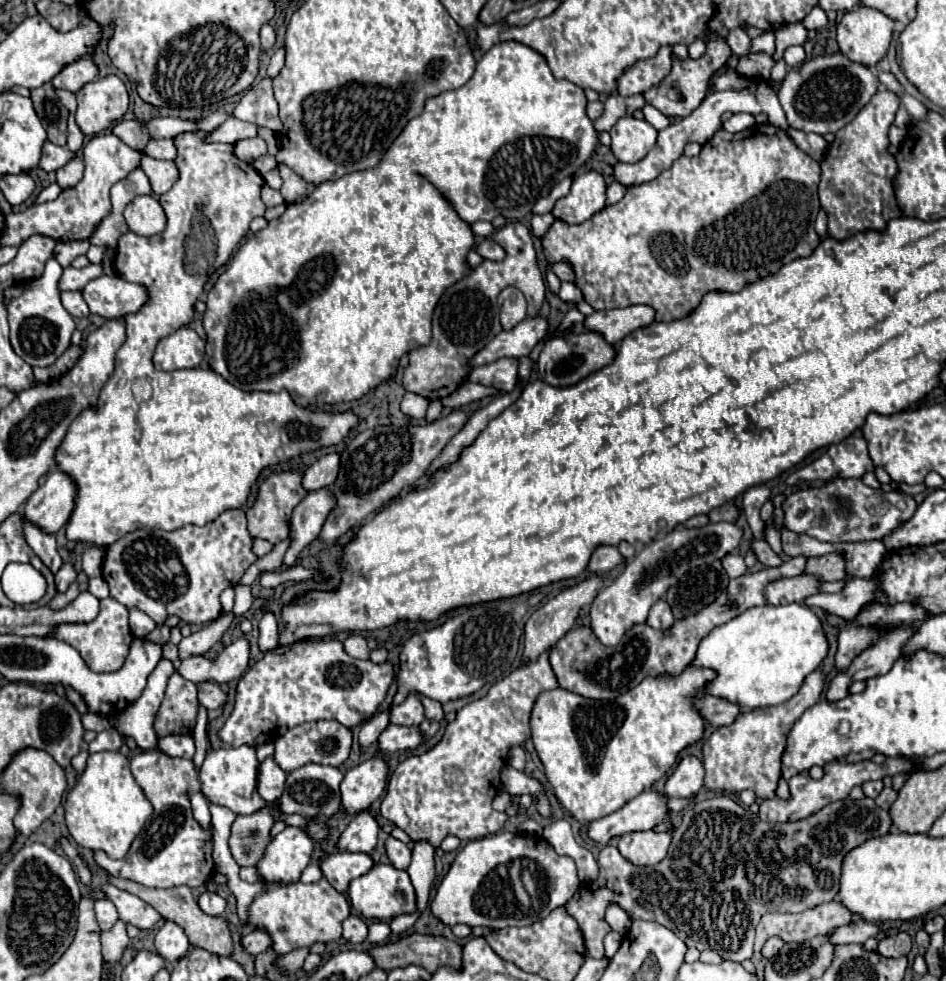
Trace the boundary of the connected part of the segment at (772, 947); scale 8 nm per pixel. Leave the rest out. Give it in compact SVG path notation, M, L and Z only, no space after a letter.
M769 937L767 941L765 941L765 945L763 945L763 957L773 957L773 955L777 955L779 951L781 951L781 947L783 947L785 943L779 939L779 937Z

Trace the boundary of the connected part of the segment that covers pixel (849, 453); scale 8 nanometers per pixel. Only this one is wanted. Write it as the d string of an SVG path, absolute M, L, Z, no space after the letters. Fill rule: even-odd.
M857 429L851 437L841 443L829 445L827 453L815 459L813 463L793 471L786 479L789 486L797 485L801 481L812 482L815 479L831 481L837 477L863 477L867 471L875 471L875 465L867 451L867 441L863 439L861 429Z

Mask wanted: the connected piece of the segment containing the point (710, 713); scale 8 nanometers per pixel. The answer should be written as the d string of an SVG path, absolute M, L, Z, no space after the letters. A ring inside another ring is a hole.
M713 695L697 697L695 705L701 711L701 715L705 717L705 721L715 727L731 725L737 719L737 715L741 713L741 707L737 703L731 703L721 697L713 697Z

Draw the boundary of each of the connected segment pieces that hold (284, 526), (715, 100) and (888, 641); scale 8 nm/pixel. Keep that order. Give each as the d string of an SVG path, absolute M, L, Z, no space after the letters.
M279 471L279 473L271 473L257 489L257 497L251 505L251 509L247 511L247 527L249 533L255 539L267 539L269 543L279 543L283 539L289 537L289 517L293 515L293 509L301 503L301 499L307 495L303 485L301 485L301 477L305 471Z
M753 81L753 85L749 89L743 89L743 91L717 91L717 93L709 93L705 97L705 101L685 119L681 119L679 123L671 123L667 129L659 131L659 137L657 137L657 145L637 163L633 165L627 165L627 163L617 163L615 165L615 179L627 187L631 185L641 185L641 183L647 183L651 179L655 179L661 171L669 169L671 163L675 159L679 159L683 155L683 147L687 143L705 143L709 141L709 137L713 137L713 133L719 129L719 123L721 123L721 115L725 111L731 111L731 113L737 113L737 111L747 111L747 113L761 113L765 111L769 115L769 123L771 125L777 125L781 129L789 129L787 125L787 119L785 119L785 113L773 93L773 89L767 85L767 83L759 83L759 81Z
M873 603L867 605L859 611L857 615L857 623L859 625L875 625L881 629L881 639L877 645L869 647L865 653L861 653L859 657L855 657L855 661L849 665L847 671L841 671L837 677L831 679L829 689L827 689L827 701L839 701L845 699L849 695L849 685L855 681L867 681L869 677L879 677L885 675L893 663L897 661L901 647L907 643L907 639L919 629L919 625L925 621L925 611L919 605L911 605L911 603L897 603L893 607L885 607L881 603Z

